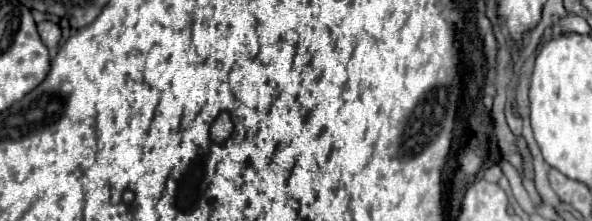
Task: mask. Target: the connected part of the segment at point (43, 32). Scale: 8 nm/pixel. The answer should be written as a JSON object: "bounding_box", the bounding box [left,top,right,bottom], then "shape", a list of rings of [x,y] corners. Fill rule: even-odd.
{"bounding_box":[38,22,60,50],"shape":[[[40,22],[38,24],[38,34],[50,50],[54,50],[60,42],[60,26],[54,24],[54,22]]]}

